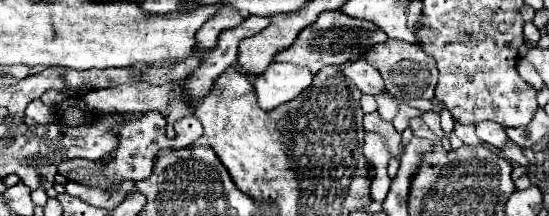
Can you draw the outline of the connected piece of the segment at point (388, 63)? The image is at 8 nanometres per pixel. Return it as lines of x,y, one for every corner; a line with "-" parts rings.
386,40
378,46
372,46
366,54
366,62
374,66
384,80
386,92
392,94
398,100
404,98
424,98
432,100
434,98
434,88
438,82
438,68
434,58
430,58
418,44
402,42
402,40

